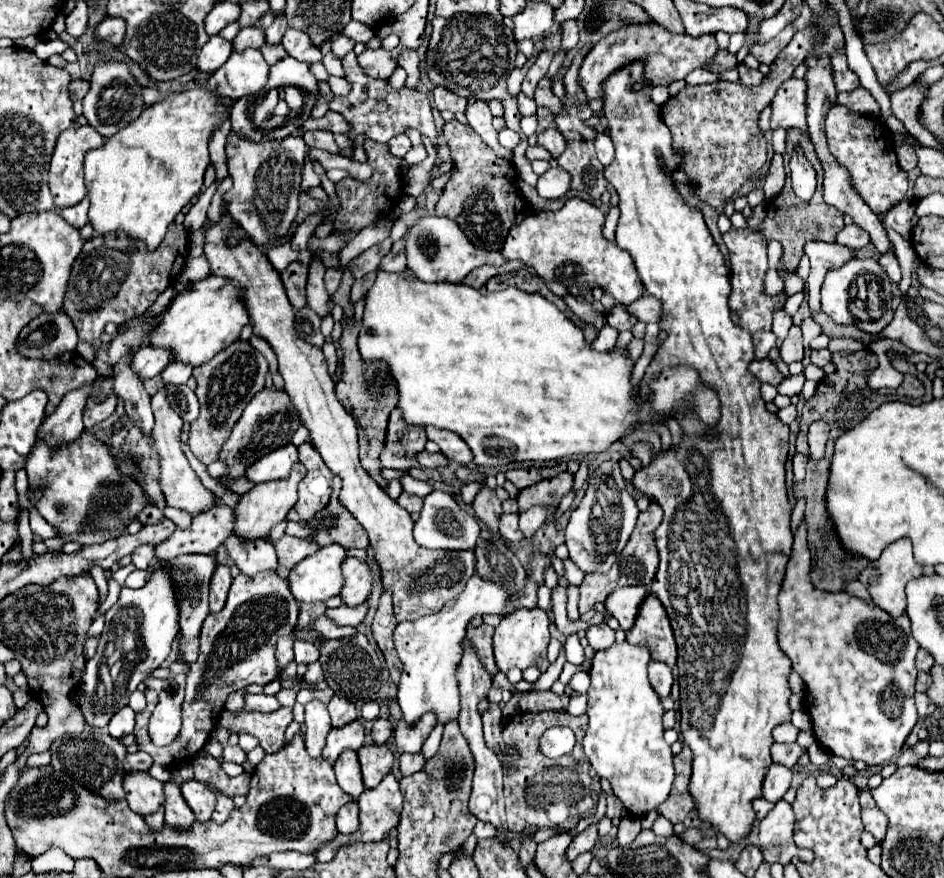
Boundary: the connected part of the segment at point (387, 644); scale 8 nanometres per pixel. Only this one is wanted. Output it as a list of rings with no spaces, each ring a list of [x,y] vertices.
[[[384,590],[380,596],[380,604],[378,604],[374,622],[372,622],[372,634],[374,634],[378,648],[382,650],[384,658],[386,658],[386,666],[390,670],[392,682],[398,682],[398,676],[402,672],[402,664],[400,664],[394,644],[392,644],[392,634],[394,634],[396,624],[398,624],[398,620],[392,612],[392,594]]]

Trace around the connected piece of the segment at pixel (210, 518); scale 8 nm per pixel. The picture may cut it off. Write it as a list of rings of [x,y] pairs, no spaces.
[[[214,506],[208,512],[194,516],[190,528],[186,528],[186,530],[176,528],[168,540],[158,544],[156,546],[156,560],[172,560],[176,556],[192,554],[192,552],[212,554],[232,532],[234,532],[234,510],[230,506]]]

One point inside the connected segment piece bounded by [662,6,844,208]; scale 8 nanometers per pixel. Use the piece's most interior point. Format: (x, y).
(714, 127)

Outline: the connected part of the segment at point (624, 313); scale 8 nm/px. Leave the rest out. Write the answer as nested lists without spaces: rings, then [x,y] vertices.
[[[614,304],[610,310],[608,310],[608,314],[606,314],[606,320],[608,320],[608,324],[610,326],[614,326],[616,330],[630,330],[638,320],[636,320],[636,316],[632,316],[628,310],[626,310],[626,306],[624,304]]]

